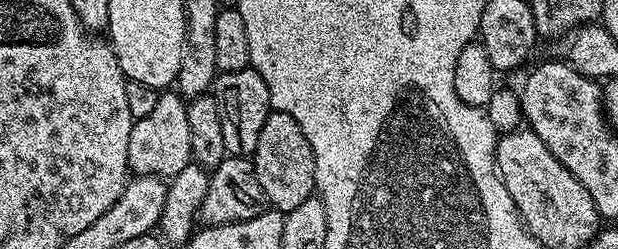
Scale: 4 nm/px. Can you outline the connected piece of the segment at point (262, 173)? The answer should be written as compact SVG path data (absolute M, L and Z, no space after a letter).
M279 110L270 113L268 120L264 120L264 128L260 128L260 140L252 161L256 180L260 180L260 188L264 188L264 196L273 209L288 212L315 193L314 153L292 116Z

